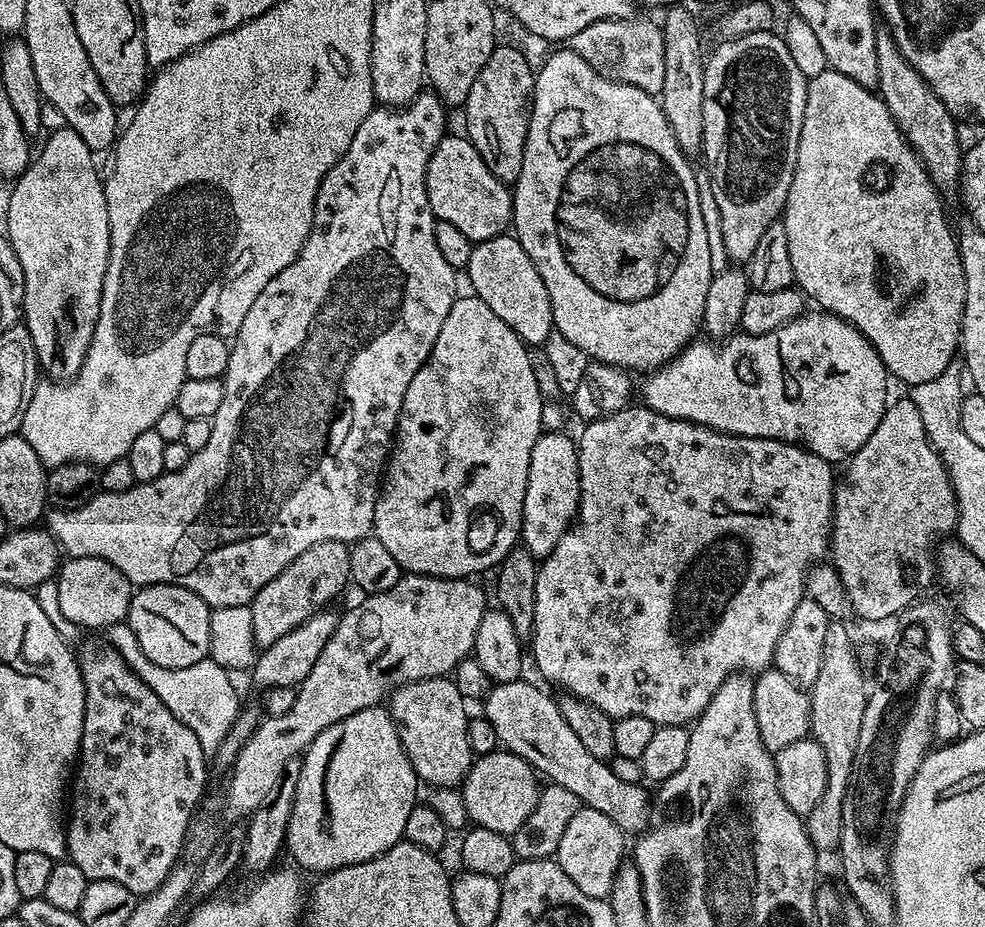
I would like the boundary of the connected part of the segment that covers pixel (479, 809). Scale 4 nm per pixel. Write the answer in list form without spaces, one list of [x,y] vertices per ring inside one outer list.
[[[497,750],[473,759],[472,768],[459,791],[466,804],[468,819],[475,827],[511,837],[518,826],[530,818],[542,791],[539,782],[536,769],[528,761],[513,752]]]

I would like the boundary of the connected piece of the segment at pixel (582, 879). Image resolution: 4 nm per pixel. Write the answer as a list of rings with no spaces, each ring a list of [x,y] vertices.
[[[581,806],[578,814],[574,814],[574,818],[570,818],[569,824],[566,825],[554,859],[566,874],[566,878],[570,878],[570,882],[574,882],[574,886],[578,886],[582,894],[590,894],[590,898],[607,900],[620,865],[626,860],[624,840],[626,833],[614,822],[610,822],[606,814]]]

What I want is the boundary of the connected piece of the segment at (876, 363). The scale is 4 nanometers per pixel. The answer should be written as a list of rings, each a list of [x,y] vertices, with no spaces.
[[[808,310],[803,316],[794,318],[786,326],[775,328],[766,334],[757,336],[733,334],[719,346],[703,339],[697,339],[689,344],[671,363],[651,371],[643,377],[643,380],[645,379],[643,407],[654,410],[663,416],[669,416],[672,420],[689,420],[707,428],[716,428],[719,432],[727,432],[729,436],[757,436],[767,440],[784,440],[787,444],[801,444],[808,451],[818,454],[829,462],[847,461],[851,458],[866,442],[866,438],[870,438],[870,434],[874,434],[874,426],[878,426],[878,422],[882,422],[882,414],[890,400],[888,371],[884,368],[882,358],[878,358],[878,350],[874,350],[870,341],[853,324],[846,322],[840,316],[833,316],[832,313],[823,310]]]

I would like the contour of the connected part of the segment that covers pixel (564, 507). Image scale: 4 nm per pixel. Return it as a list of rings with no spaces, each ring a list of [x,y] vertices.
[[[560,430],[545,431],[534,442],[534,450],[530,450],[530,474],[526,478],[526,494],[522,502],[522,524],[520,534],[523,547],[530,550],[530,554],[537,558],[549,556],[558,546],[558,542],[565,539],[566,533],[571,529],[576,514],[580,510],[580,454],[578,444]]]

